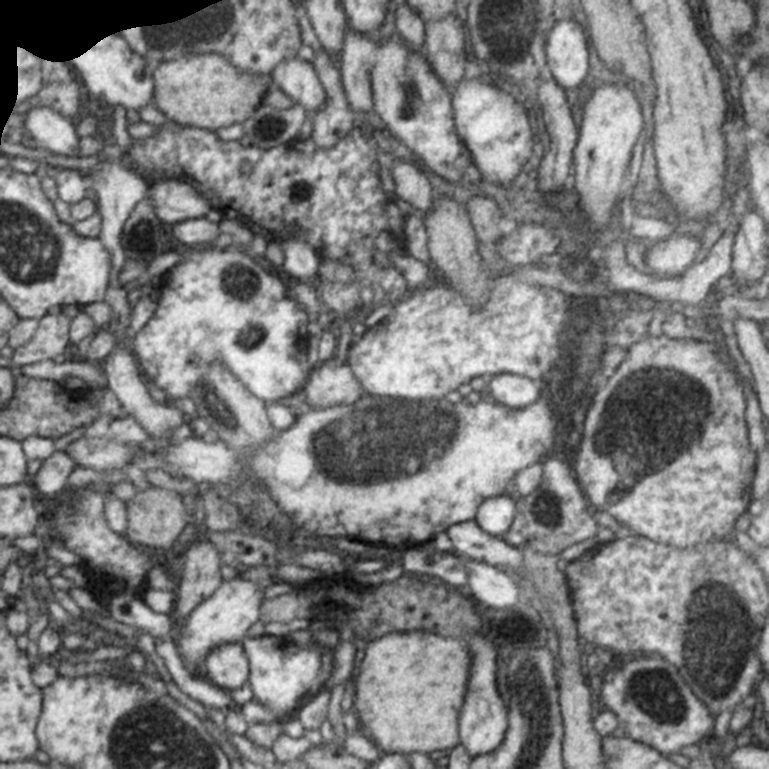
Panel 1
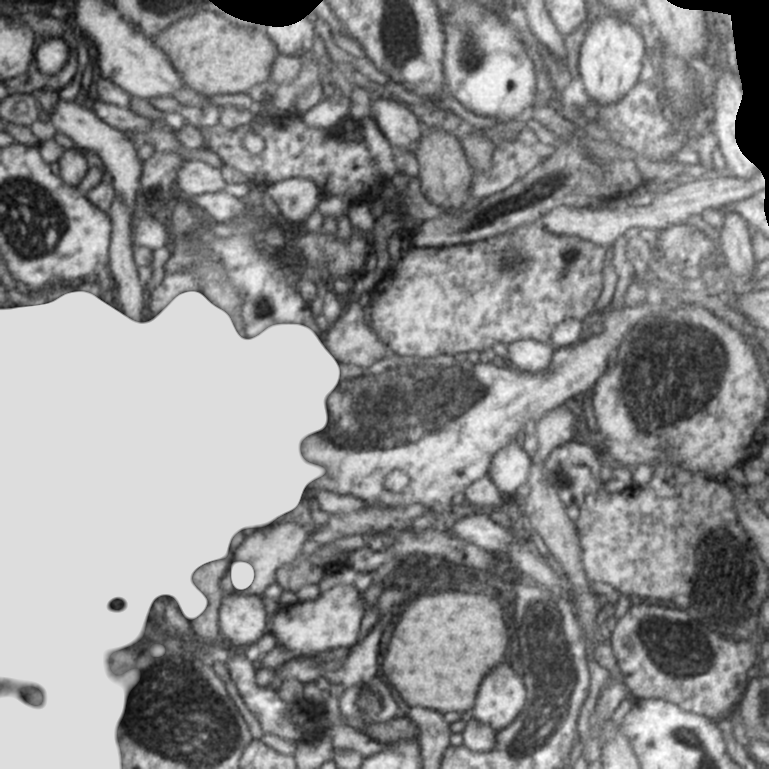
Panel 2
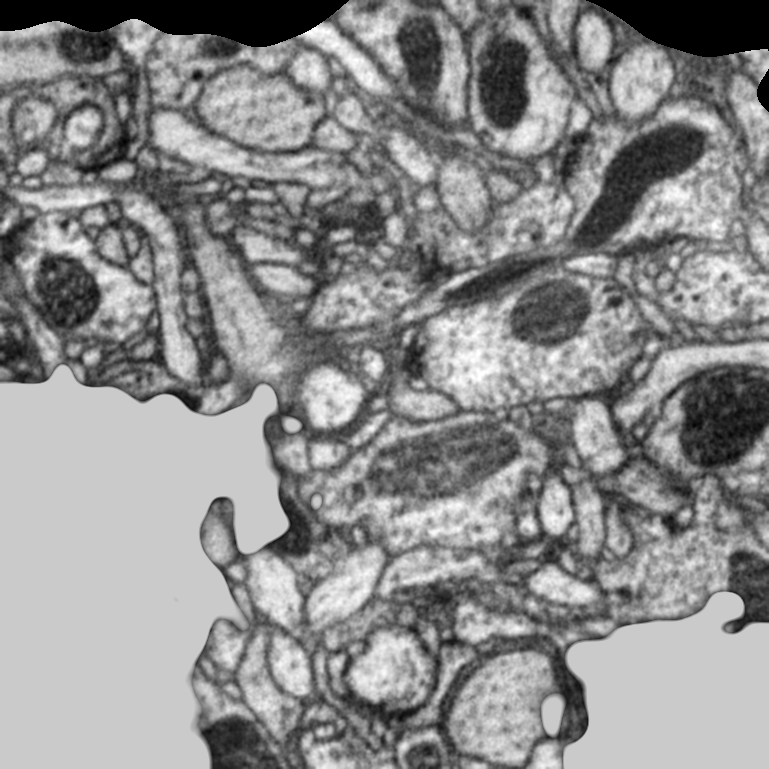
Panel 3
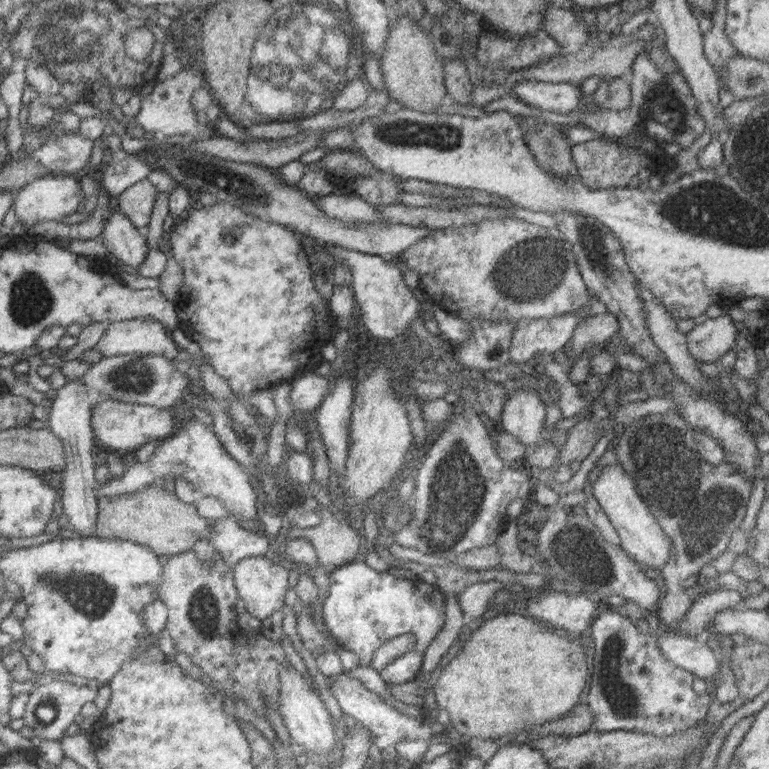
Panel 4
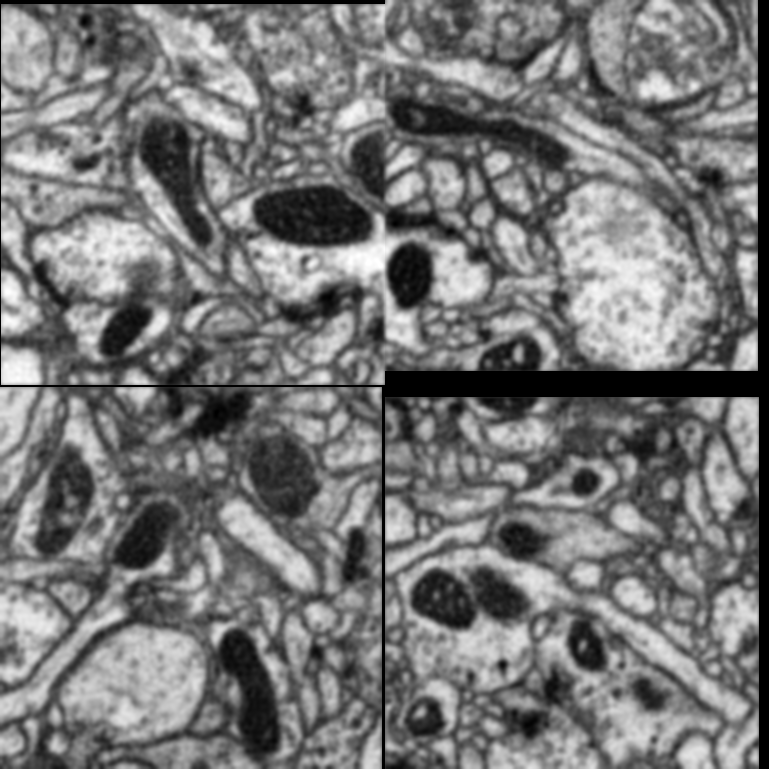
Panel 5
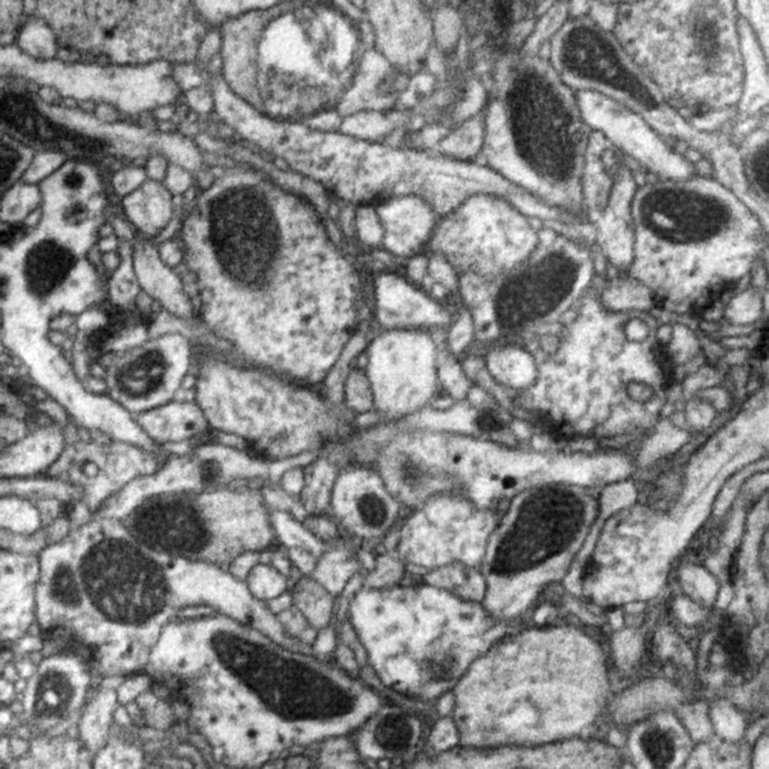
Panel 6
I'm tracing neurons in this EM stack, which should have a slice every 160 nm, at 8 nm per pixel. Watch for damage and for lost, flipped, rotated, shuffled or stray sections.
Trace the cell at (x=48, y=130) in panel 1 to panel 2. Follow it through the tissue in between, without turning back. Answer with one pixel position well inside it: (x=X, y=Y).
(x=89, y=132)

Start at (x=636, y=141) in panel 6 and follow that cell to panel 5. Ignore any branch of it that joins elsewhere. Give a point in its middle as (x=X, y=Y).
(x=224, y=120)

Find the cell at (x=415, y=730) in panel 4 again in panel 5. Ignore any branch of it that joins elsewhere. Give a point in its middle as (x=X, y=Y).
(x=469, y=615)

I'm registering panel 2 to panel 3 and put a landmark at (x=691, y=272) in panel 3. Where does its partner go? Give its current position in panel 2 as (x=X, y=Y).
(x=654, y=227)

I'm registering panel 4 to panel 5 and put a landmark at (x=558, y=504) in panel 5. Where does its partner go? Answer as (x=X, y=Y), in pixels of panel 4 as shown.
(x=184, y=492)

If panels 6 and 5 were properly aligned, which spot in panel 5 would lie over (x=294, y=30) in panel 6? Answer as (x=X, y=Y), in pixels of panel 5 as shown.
(x=667, y=16)

